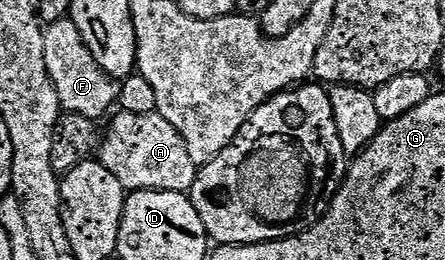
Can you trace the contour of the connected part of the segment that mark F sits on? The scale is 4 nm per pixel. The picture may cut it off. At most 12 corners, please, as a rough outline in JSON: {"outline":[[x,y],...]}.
{"outline":[[44,28],[45,67],[60,110],[92,119],[116,108],[117,85],[81,31]]}

